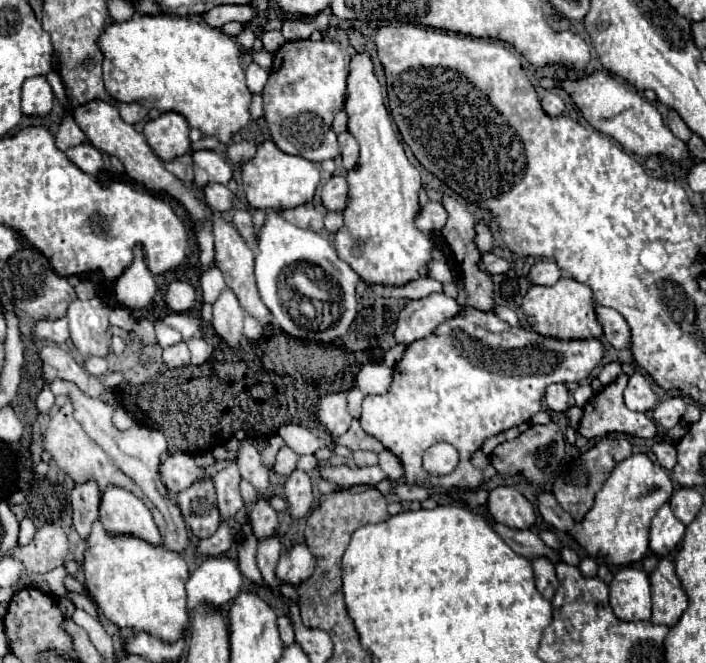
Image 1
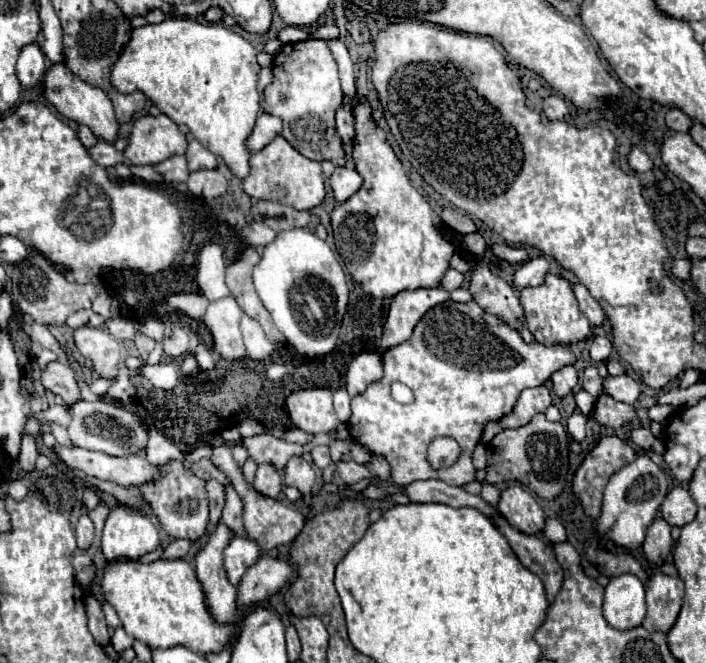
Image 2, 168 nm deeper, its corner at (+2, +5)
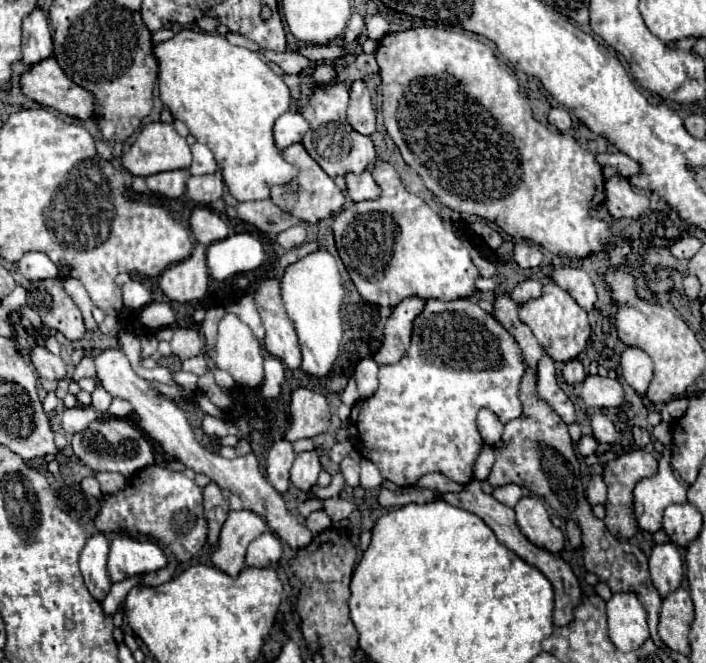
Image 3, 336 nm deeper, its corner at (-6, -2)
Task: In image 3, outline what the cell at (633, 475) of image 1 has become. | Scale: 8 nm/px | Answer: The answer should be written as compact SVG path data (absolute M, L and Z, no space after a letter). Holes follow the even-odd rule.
M669 451L659 457L659 471L653 477L641 479L633 495L635 495L635 515L639 527L649 533L661 529L661 517L669 505L687 501L685 487L677 481L669 465Z

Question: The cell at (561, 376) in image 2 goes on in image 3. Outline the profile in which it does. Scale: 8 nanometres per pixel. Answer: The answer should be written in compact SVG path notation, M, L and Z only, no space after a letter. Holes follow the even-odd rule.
M571 359L571 361L567 361L565 363L565 369L563 369L563 377L565 377L565 381L569 383L569 385L577 385L577 383L581 383L583 379L585 379L585 369L583 369L583 365L581 365L581 361L579 359Z

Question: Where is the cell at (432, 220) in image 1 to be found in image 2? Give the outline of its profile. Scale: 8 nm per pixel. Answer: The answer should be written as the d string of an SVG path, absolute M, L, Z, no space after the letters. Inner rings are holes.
M443 208L443 212L439 216L441 216L441 220L447 226L451 226L453 230L457 230L461 234L469 234L469 232L477 230L477 226L473 224L473 220L467 214L463 214L463 212L455 210L455 208Z

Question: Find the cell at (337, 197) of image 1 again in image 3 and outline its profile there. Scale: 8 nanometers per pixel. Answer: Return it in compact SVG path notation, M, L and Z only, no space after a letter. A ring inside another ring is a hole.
M363 171L361 175L347 173L347 175L345 175L345 181L347 181L349 197L351 197L353 201L377 199L377 197L381 195L379 185L373 181L373 177L371 177L371 173L369 173L369 171Z

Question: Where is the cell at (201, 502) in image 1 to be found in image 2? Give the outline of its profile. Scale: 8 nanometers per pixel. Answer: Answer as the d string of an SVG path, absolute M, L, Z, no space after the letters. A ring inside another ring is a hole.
M171 460L171 472L167 472L167 476L163 476L163 480L157 480L155 484L143 484L143 488L139 488L139 490L143 492L145 500L153 506L153 512L159 518L161 526L171 536L197 540L205 534L207 522L209 522L209 500L207 500L205 480L197 478L181 462Z

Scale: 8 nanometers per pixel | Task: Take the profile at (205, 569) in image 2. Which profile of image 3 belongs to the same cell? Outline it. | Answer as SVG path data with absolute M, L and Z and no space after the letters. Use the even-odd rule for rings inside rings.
M249 509L229 511L227 521L221 529L217 549L211 555L213 565L229 575L239 575L239 571L245 567L247 545L267 529L269 527L265 519Z

